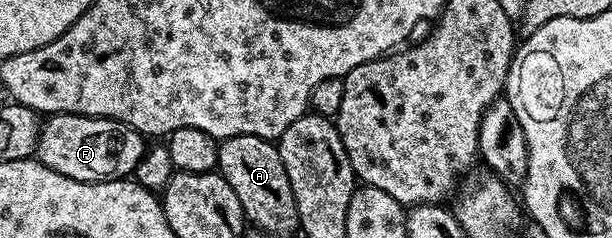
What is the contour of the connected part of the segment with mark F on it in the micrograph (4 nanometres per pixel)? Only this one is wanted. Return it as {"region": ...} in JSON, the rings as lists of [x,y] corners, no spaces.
{"region":[[[52,114],[41,126],[36,160],[79,182],[124,180],[134,174],[147,148],[144,136],[130,125],[105,117]]]}

